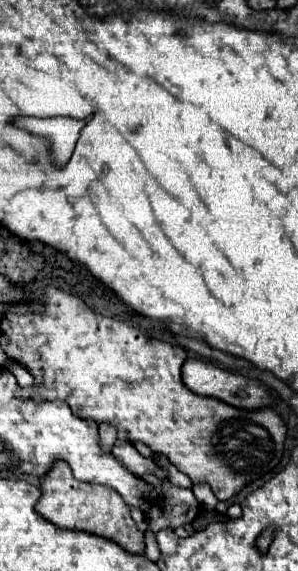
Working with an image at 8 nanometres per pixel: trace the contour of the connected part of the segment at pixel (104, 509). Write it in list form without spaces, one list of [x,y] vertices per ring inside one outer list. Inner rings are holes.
[[[55,461],[53,469],[47,471],[47,475],[41,477],[41,499],[35,505],[35,511],[51,521],[57,527],[75,529],[75,531],[89,531],[99,537],[111,539],[117,545],[121,545],[129,553],[143,553],[143,533],[135,527],[135,521],[131,519],[131,509],[123,501],[123,497],[107,487],[107,485],[91,485],[81,483],[73,477],[69,465],[65,461]]]

